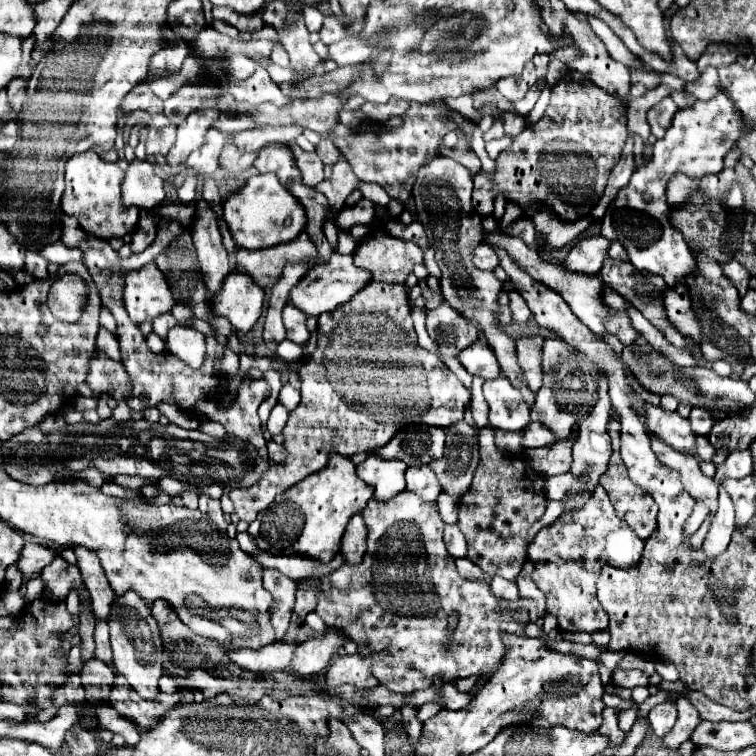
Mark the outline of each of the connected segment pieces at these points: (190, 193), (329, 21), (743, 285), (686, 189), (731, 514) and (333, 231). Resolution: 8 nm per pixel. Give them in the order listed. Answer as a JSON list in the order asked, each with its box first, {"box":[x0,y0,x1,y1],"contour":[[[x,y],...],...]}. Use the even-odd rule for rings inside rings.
[{"box":[179,181,197,203],"contour":[[[185,181],[185,185],[179,189],[179,201],[181,203],[193,203],[195,197],[197,197],[197,185],[195,185],[195,181],[193,183]]]},{"box":[319,13,345,45],"contour":[[[327,13],[323,19],[323,27],[319,31],[319,39],[327,45],[339,41],[345,37],[345,27],[339,23],[339,19],[333,13]]]},{"box":[721,261,751,297],"contour":[[[729,261],[729,263],[721,265],[721,269],[723,269],[723,275],[737,287],[739,295],[743,297],[749,289],[749,277],[751,277],[749,271],[745,271],[745,267],[741,267],[741,263],[737,263],[737,261]]]},{"box":[667,175,699,207],"contour":[[[675,175],[667,187],[667,203],[671,207],[681,207],[697,189],[699,185],[693,179],[687,179],[685,175]]]},{"box":[703,485,735,555],"contour":[[[721,485],[719,487],[719,507],[717,507],[717,513],[713,515],[711,529],[709,529],[705,543],[703,543],[705,553],[707,555],[719,555],[721,551],[725,551],[725,547],[729,545],[733,529],[735,529],[735,509],[733,509],[729,493]]]},{"box":[323,220,339,251],"contour":[[[327,220],[323,224],[323,232],[326,239],[329,241],[333,251],[335,251],[337,246],[338,232],[339,228],[333,221]]]}]

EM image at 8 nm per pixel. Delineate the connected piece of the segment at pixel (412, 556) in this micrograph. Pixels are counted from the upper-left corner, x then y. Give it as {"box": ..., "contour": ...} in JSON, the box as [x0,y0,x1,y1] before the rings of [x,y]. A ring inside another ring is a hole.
{"box":[317,491,527,695],"contour":[[[401,491],[397,493],[393,499],[385,501],[385,503],[377,503],[375,499],[371,499],[363,511],[363,517],[365,517],[365,523],[367,523],[367,529],[369,529],[369,543],[367,543],[367,559],[361,563],[361,565],[343,565],[341,567],[341,577],[337,573],[335,577],[335,571],[331,575],[325,577],[325,587],[321,587],[321,599],[317,603],[317,613],[319,617],[331,627],[331,629],[337,629],[341,631],[343,635],[349,635],[349,639],[357,641],[361,647],[359,647],[359,653],[365,655],[369,651],[379,651],[379,649],[389,649],[393,655],[395,655],[395,663],[393,667],[377,667],[377,671],[373,671],[379,679],[379,683],[383,683],[389,691],[393,693],[401,693],[401,695],[409,695],[417,689],[427,689],[433,685],[435,677],[441,677],[443,683],[455,683],[457,679],[463,679],[463,677],[471,677],[471,675],[491,675],[493,671],[497,671],[497,667],[501,665],[505,653],[507,653],[507,647],[505,643],[501,641],[501,635],[503,633],[511,633],[511,635],[519,635],[519,637],[527,637],[525,633],[525,623],[521,623],[517,619],[517,613],[515,609],[499,609],[499,603],[503,603],[503,599],[499,599],[497,595],[493,595],[491,587],[489,587],[489,581],[485,579],[461,579],[459,573],[457,573],[457,567],[455,567],[455,561],[449,557],[447,549],[445,549],[445,543],[443,543],[443,529],[445,529],[445,523],[437,511],[437,503],[433,501],[425,501],[421,497],[417,497],[413,491]],[[457,613],[457,627],[455,629],[449,629],[449,615]]]}

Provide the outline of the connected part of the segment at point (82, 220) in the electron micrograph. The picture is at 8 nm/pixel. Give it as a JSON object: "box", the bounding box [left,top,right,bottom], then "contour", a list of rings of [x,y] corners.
{"box":[61,151,139,239],"contour":[[[85,151],[85,153],[77,153],[77,155],[69,157],[67,163],[65,163],[65,193],[61,197],[61,209],[65,213],[77,217],[79,225],[83,227],[85,233],[95,235],[99,239],[123,237],[125,233],[133,233],[135,227],[137,227],[139,209],[137,207],[125,207],[121,203],[121,175],[123,175],[123,171],[115,163],[109,163],[109,161],[101,159],[93,151]]]}

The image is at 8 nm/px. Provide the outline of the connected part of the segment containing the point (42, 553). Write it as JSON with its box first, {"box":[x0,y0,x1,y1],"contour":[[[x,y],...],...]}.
{"box":[19,543,59,579],"contour":[[[27,543],[21,551],[19,569],[21,569],[23,577],[29,579],[29,577],[41,573],[41,569],[47,567],[57,555],[59,555],[59,551],[53,547],[45,547],[39,543]]]}

